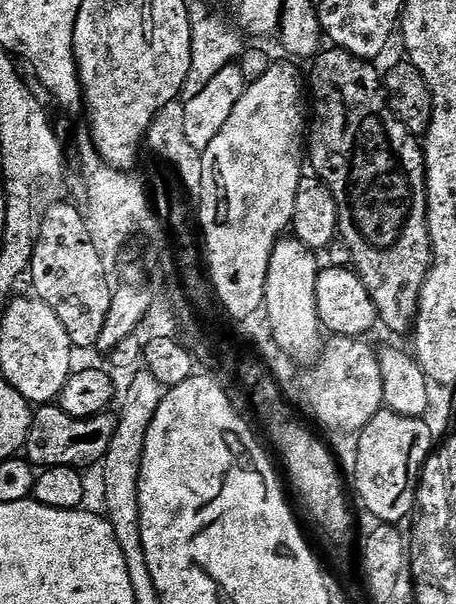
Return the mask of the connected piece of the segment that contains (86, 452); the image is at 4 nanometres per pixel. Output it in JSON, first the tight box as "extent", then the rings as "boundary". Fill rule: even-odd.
{"extent":[24,404,116,468],"boundary":[[[57,404],[40,405],[33,414],[29,438],[24,448],[27,461],[35,468],[86,468],[100,463],[115,433],[116,417],[110,413],[86,416],[85,419],[65,414]]]}

